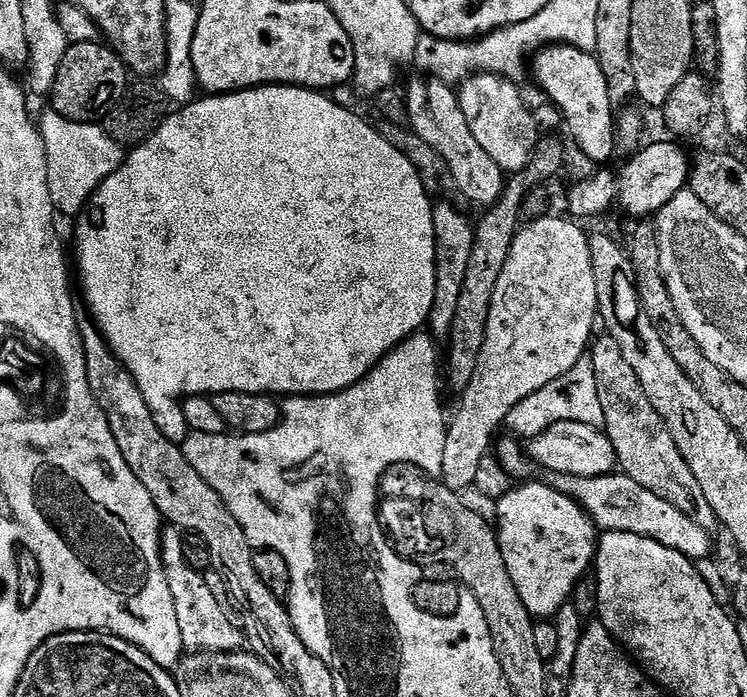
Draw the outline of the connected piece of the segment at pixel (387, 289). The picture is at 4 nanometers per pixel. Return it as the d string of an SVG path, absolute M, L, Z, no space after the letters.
M269 84L262 88L250 88L247 90L237 90L227 94L212 94L208 100L193 99L183 105L180 112L173 111L167 120L160 123L160 129L146 142L136 145L125 155L123 164L114 174L107 176L98 186L98 190L92 195L83 212L80 213L76 224L76 256L80 259L80 280L84 283L84 296L88 299L88 308L92 311L95 327L100 329L105 342L110 346L110 350L120 359L122 366L134 378L138 390L146 398L146 402L152 411L154 422L158 430L170 442L183 445L186 437L190 435L190 429L181 410L181 401L187 397L199 396L211 398L220 392L245 392L246 394L277 394L284 392L288 396L325 396L331 392L341 392L350 386L354 386L368 375L370 369L380 363L382 357L387 352L393 352L399 344L408 339L413 332L421 331L428 323L428 315L432 313L432 303L434 302L434 290L436 289L436 235L434 234L434 222L432 221L432 209L434 207L433 197L424 188L424 183L420 177L420 172L414 170L410 158L402 154L375 127L371 128L360 116L355 116L348 108L343 108L340 104L335 104L331 100L331 95L320 90L311 88L297 88L295 86L285 86L282 84Z

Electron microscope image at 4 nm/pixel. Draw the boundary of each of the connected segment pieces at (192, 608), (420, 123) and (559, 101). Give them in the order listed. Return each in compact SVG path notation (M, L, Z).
M168 526L160 538L160 561L170 586L170 598L174 598L174 614L178 614L178 630L189 653L194 652L235 652L243 649L244 636L232 625L226 609L220 605L216 592L204 581L205 573L194 569L186 562L184 553L185 537L181 529Z
M432 78L429 81L427 84L424 80L412 80L408 84L406 120L411 131L420 136L422 142L434 146L438 154L442 154L447 175L452 175L457 190L466 199L483 206L493 205L506 187L505 171L482 150L474 138L466 116L460 109L457 93L442 80Z
M548 45L533 55L532 72L545 96L563 116L563 125L592 162L606 162L616 147L616 116L606 76L593 53L568 45Z

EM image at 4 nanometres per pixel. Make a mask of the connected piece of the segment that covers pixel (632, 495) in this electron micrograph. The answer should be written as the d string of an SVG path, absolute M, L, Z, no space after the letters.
M623 474L594 478L553 475L550 483L553 488L557 488L559 492L576 501L588 513L588 517L601 533L638 534L642 538L660 542L662 546L668 546L670 550L678 550L678 554L682 554L687 560L693 562L701 562L700 560L706 559L711 552L713 555L712 539L714 538L711 533L702 526L698 526L694 518L686 518L682 510L670 506L670 502L658 498L658 494L646 490L646 486L638 486L634 478Z

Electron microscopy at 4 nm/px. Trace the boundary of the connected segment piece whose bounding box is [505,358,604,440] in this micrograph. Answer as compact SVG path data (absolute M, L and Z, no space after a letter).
M591 359L579 360L560 378L556 378L540 390L536 390L530 397L522 399L511 408L505 425L513 430L517 437L529 440L533 436L546 431L550 425L560 421L582 422L583 425L603 425L601 400L598 398L597 383Z

